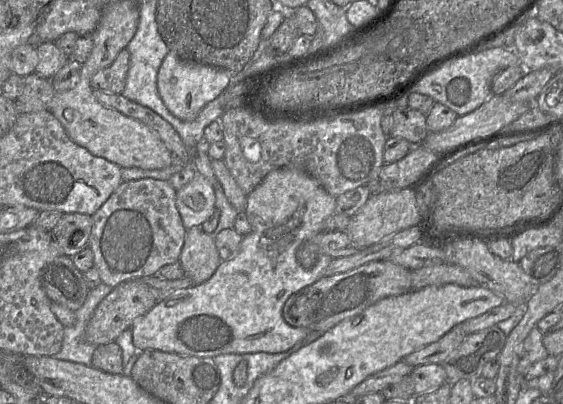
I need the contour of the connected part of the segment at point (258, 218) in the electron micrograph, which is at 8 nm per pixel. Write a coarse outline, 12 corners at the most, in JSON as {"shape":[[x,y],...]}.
{"shape":[[303,169],[247,195],[251,231],[207,281],[130,328],[136,351],[280,353],[283,306],[333,260],[298,262],[336,197]]}

